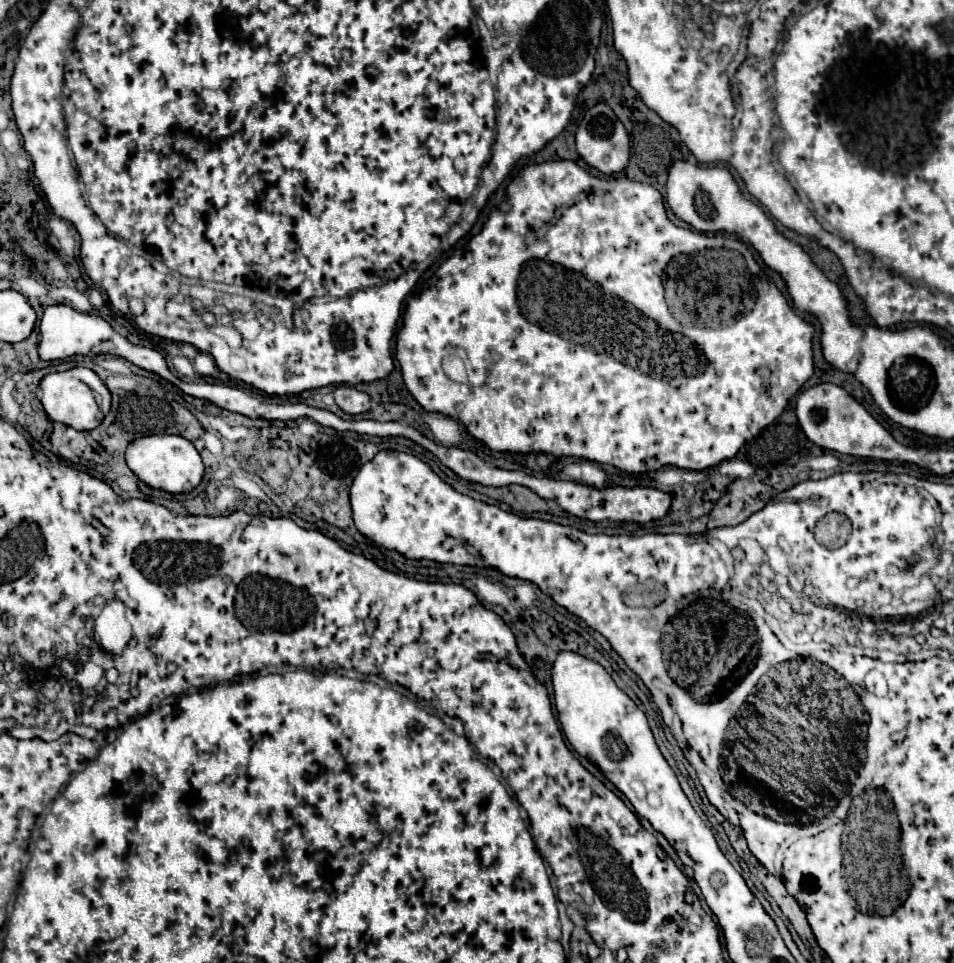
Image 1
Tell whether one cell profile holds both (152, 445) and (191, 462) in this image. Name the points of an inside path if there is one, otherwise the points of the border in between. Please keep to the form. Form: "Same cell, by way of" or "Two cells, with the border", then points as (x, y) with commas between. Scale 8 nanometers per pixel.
Same cell, by way of (170, 457)

